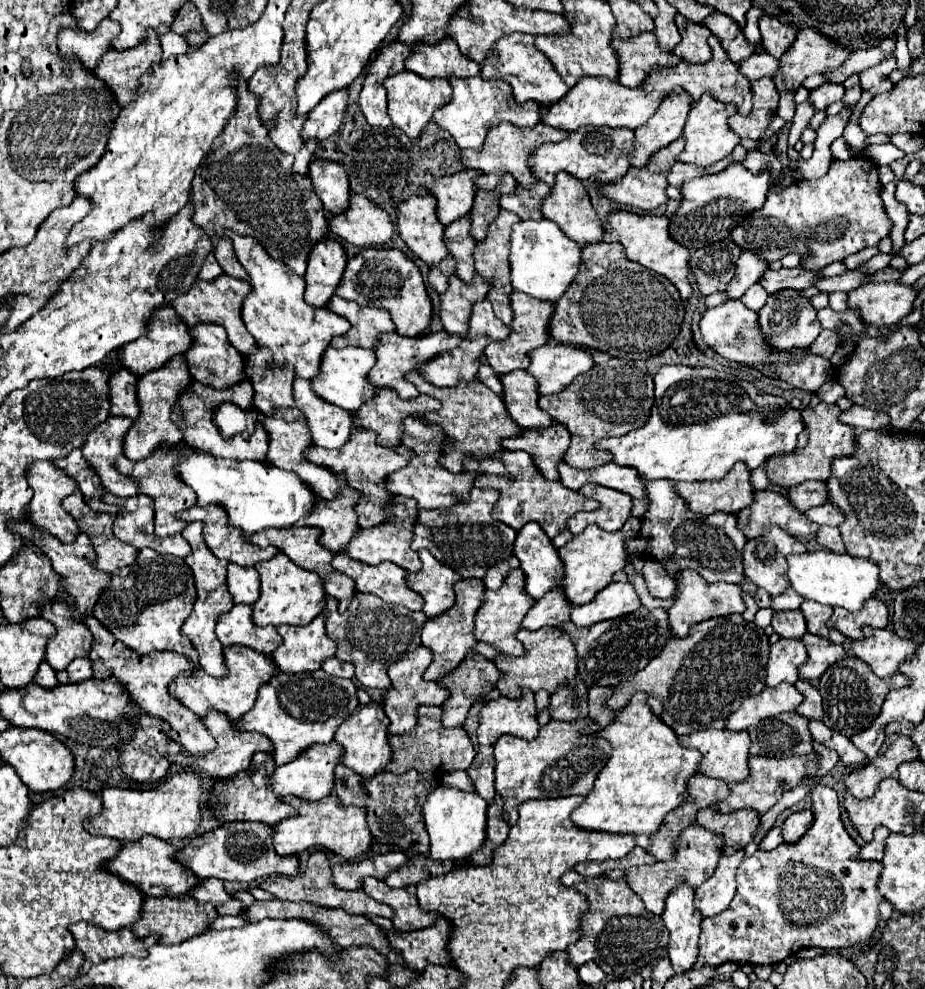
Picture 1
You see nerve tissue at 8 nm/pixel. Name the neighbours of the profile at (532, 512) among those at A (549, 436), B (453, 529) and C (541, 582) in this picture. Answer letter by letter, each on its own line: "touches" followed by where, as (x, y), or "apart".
A: touches (533, 462)
B: touches (495, 505)
C: touches (538, 525)

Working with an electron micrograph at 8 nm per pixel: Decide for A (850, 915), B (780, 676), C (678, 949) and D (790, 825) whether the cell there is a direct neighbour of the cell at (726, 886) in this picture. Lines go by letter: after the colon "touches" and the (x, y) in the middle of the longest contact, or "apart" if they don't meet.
A: touches (734, 894)
B: apart
C: touches (694, 904)
D: apart

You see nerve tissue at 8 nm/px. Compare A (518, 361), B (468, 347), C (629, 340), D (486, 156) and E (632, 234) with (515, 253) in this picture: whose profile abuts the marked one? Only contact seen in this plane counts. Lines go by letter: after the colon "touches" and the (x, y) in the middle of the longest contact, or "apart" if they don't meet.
A: touches (532, 296)
B: apart
C: touches (575, 276)
D: apart
E: apart

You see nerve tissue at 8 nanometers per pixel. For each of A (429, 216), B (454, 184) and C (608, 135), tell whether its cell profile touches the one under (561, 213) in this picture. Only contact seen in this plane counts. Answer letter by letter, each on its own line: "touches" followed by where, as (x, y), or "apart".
A: apart
B: apart
C: touches (568, 173)

